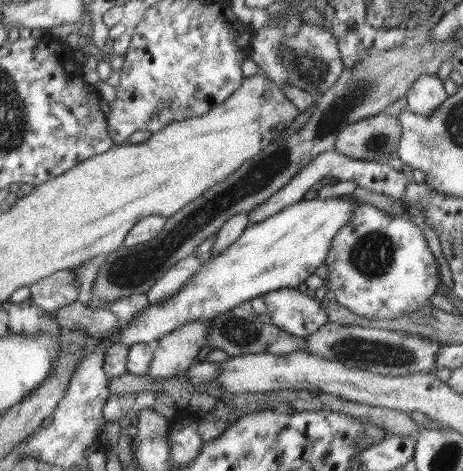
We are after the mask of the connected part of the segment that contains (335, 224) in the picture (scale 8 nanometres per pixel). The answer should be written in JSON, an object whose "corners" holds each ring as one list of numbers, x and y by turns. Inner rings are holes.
{"corners":[[351,194,327,199,303,199,281,208,263,221,247,226,241,237,227,249,211,258,203,258,201,269,189,278,175,296,165,302,149,304,131,321,120,323,120,329,108,339,88,335,87,353,92,352,95,346,105,346,107,349,113,344,127,347,134,343,151,344,184,323,211,321,220,313,241,305,248,306,256,296,283,288,303,288,304,281,324,263,332,239,347,225,356,204,359,203,354,202]]}

